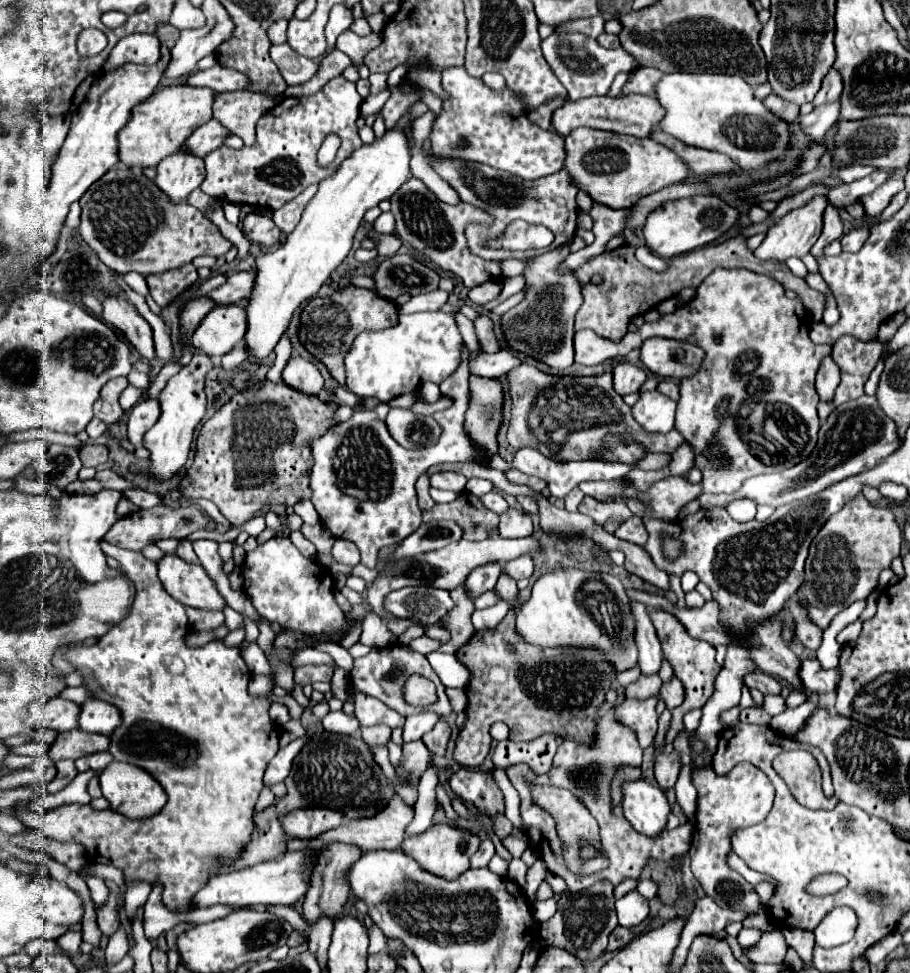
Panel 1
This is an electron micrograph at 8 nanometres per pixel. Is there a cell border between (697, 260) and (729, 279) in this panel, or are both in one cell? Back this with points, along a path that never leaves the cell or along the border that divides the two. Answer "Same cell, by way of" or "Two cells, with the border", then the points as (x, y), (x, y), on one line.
Two cells, with the border (696, 287), (713, 270), (745, 269), (755, 274), (764, 274), (774, 278), (786, 290)

